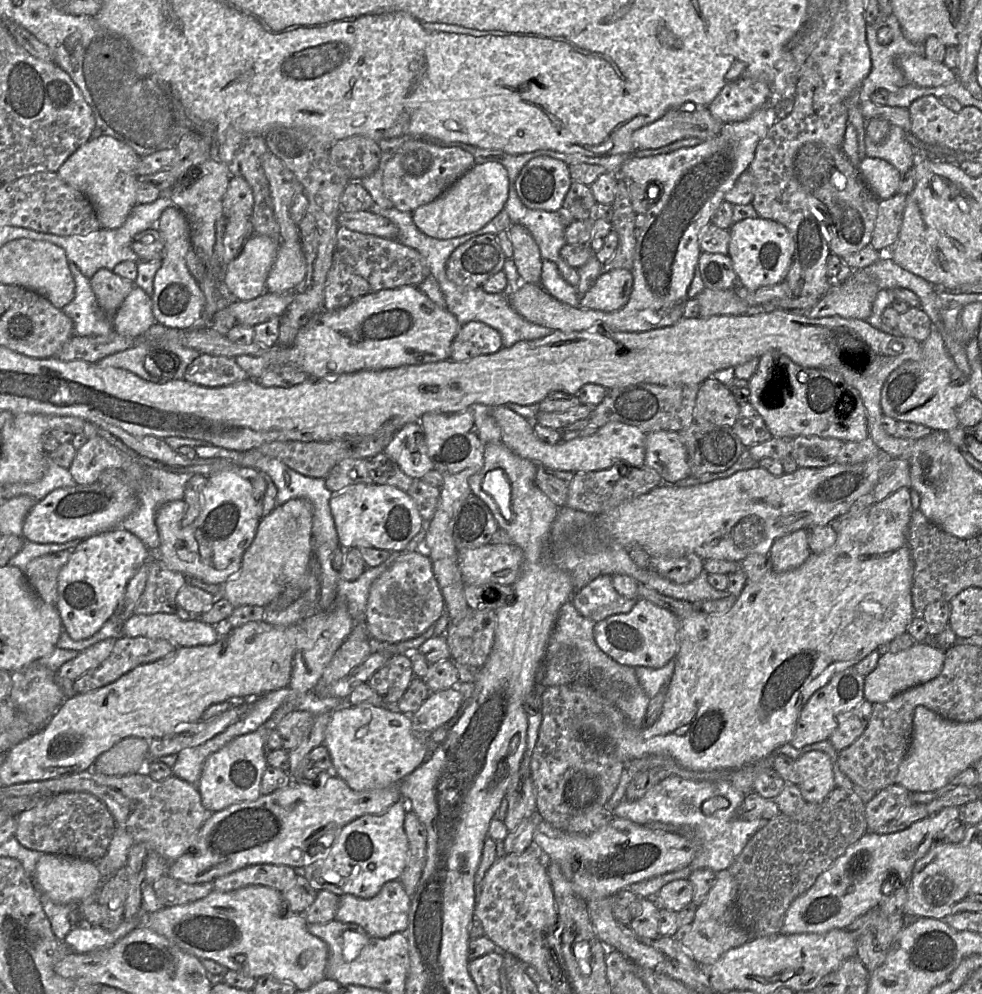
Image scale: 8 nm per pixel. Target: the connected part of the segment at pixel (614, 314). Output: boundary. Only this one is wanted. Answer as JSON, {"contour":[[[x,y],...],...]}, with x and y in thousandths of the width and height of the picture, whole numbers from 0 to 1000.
{"contour":[[[781,108],[781,109],[776,109],[772,112],[770,112],[769,114],[767,114],[762,120],[757,121],[757,122],[749,122],[749,123],[744,123],[744,124],[737,124],[736,128],[734,129],[733,133],[731,136],[729,136],[727,139],[719,141],[717,143],[715,143],[714,145],[711,145],[708,148],[700,148],[700,149],[693,149],[690,150],[688,152],[685,152],[683,154],[680,155],[673,155],[673,156],[668,156],[668,157],[664,157],[664,158],[654,158],[654,159],[650,159],[647,157],[641,157],[641,159],[638,159],[636,161],[636,163],[633,165],[630,174],[629,174],[629,178],[630,180],[634,180],[638,183],[646,183],[646,184],[650,184],[650,185],[655,185],[655,186],[662,186],[662,185],[668,185],[672,188],[672,191],[668,191],[667,189],[664,189],[663,191],[667,191],[666,195],[664,195],[664,198],[666,199],[666,201],[664,200],[664,204],[661,207],[659,213],[657,214],[658,216],[658,222],[657,225],[655,227],[655,229],[653,230],[653,232],[651,233],[650,237],[649,237],[649,244],[648,244],[648,251],[647,251],[647,256],[646,256],[646,265],[645,265],[645,269],[644,269],[644,276],[645,276],[645,289],[644,289],[644,294],[642,296],[641,302],[640,304],[631,311],[626,312],[626,313],[622,313],[622,314],[615,314],[615,313],[611,313],[611,312],[604,312],[604,311],[598,311],[598,310],[592,310],[592,309],[582,309],[576,305],[573,305],[571,303],[569,303],[568,301],[564,300],[563,298],[561,298],[551,287],[544,287],[544,286],[540,286],[540,285],[530,285],[526,288],[517,288],[516,290],[516,298],[517,298],[517,303],[519,308],[530,317],[532,318],[534,321],[536,321],[537,323],[543,325],[543,326],[547,326],[550,328],[554,328],[557,329],[561,332],[571,332],[571,333],[601,333],[603,331],[612,331],[612,332],[622,332],[622,333],[635,333],[635,334],[654,334],[654,333],[659,333],[659,332],[663,332],[663,331],[667,331],[667,330],[672,330],[672,329],[677,329],[677,328],[682,328],[687,326],[689,323],[691,323],[692,321],[696,320],[696,313],[697,313],[697,308],[700,302],[700,293],[701,290],[704,286],[704,283],[707,279],[708,276],[708,272],[711,269],[711,262],[712,262],[712,258],[715,255],[713,252],[713,240],[714,240],[714,236],[717,233],[717,231],[725,224],[725,219],[729,213],[729,211],[731,210],[731,208],[733,207],[733,205],[737,202],[737,196],[746,188],[746,186],[748,185],[748,182],[751,181],[751,179],[760,171],[762,171],[764,165],[766,164],[768,157],[769,157],[769,152],[771,149],[771,146],[773,145],[773,143],[780,137],[782,130],[785,126],[785,124],[787,123],[787,111],[785,110],[785,108]]]}

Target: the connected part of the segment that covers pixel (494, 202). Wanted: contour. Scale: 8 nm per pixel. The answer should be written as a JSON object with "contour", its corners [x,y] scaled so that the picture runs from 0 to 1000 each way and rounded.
{"contour":[[[507,163],[484,165],[440,203],[420,213],[425,229],[433,236],[455,241],[484,233],[513,210],[518,194],[518,177]]]}

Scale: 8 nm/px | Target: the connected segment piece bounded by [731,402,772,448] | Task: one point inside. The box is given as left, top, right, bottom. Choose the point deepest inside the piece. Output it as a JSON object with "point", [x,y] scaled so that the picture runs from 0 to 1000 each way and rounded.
{"point":[764,431]}

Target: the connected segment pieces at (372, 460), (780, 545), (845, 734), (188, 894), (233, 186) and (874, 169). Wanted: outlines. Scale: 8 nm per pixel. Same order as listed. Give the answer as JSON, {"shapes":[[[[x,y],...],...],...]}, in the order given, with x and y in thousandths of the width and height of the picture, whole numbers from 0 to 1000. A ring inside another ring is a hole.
{"shapes":[[[[391,455],[374,461],[374,463],[376,465],[377,479],[383,488],[398,488],[414,495],[422,484]]],[[[821,532],[791,541],[783,555],[786,573],[801,575],[816,569],[825,559]]],[[[880,703],[855,722],[843,743],[852,756],[863,753],[878,739],[885,727],[889,711],[889,707]]],[[[166,880],[155,889],[166,912],[187,910],[206,904],[216,897],[217,890],[217,886],[192,889],[171,880]]],[[[236,177],[233,181],[226,208],[230,220],[235,217],[256,219],[259,207],[259,198],[254,185],[249,180]]],[[[881,158],[875,165],[875,173],[895,201],[904,200],[913,194],[919,175],[905,163]]]]}

